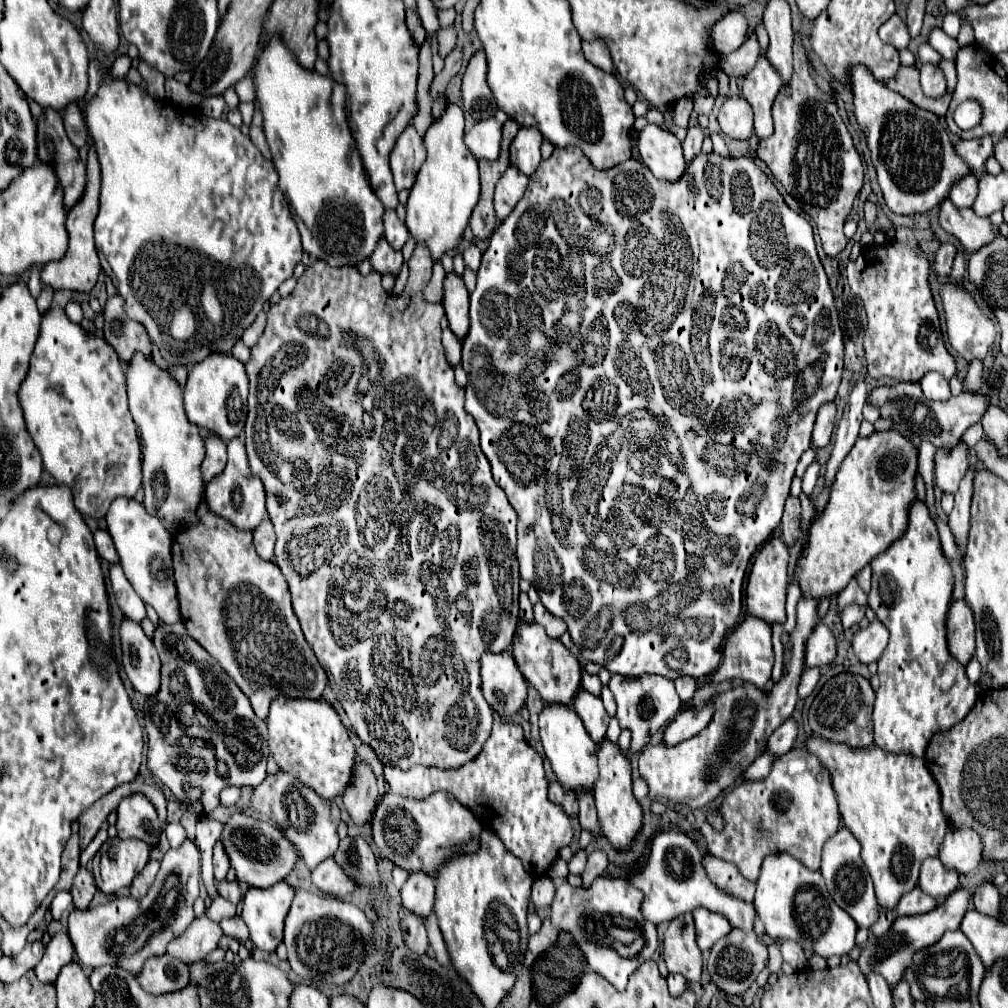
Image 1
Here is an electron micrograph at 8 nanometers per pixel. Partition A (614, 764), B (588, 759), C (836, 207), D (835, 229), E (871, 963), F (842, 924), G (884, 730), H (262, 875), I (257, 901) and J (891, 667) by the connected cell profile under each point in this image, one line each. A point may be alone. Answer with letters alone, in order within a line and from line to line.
A
B
C D
E
F
G J
H
I

